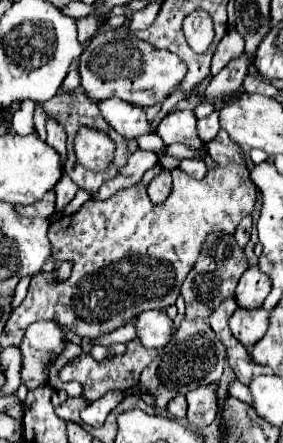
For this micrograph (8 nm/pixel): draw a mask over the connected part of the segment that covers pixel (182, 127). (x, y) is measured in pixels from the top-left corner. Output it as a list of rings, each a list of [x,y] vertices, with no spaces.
[[[176,110],[166,114],[166,118],[158,124],[158,134],[164,144],[184,144],[192,150],[206,150],[206,144],[196,136],[198,118],[192,110]]]

